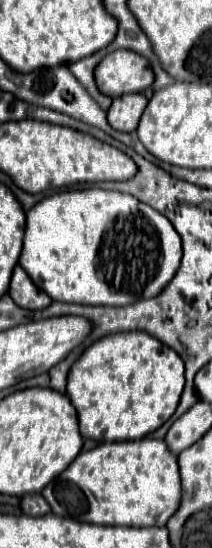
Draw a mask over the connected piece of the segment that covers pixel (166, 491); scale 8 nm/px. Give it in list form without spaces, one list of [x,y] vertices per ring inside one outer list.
[[[156,438],[104,442],[92,450],[80,452],[68,470],[42,490],[42,496],[56,514],[78,522],[108,526],[166,526],[182,500],[178,458],[168,450],[164,440]]]

